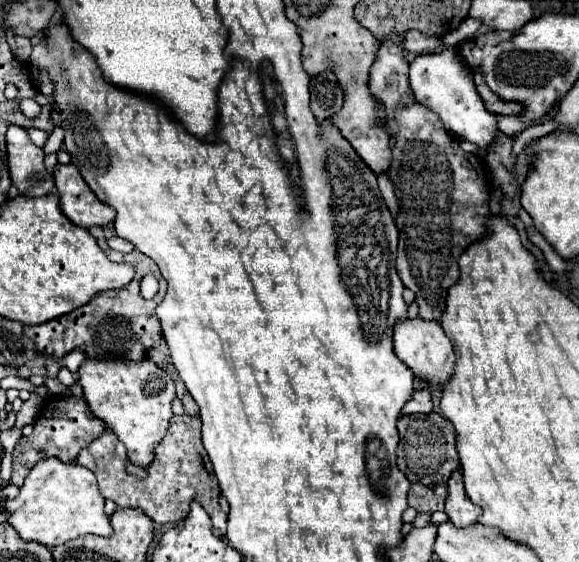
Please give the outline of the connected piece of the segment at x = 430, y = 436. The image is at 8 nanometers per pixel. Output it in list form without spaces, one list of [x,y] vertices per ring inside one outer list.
[[[438,413],[404,415],[398,419],[398,435],[400,435],[400,443],[396,449],[398,469],[406,475],[410,483],[440,485],[446,483],[450,475],[460,469],[460,459],[456,453],[456,431],[446,417]]]

